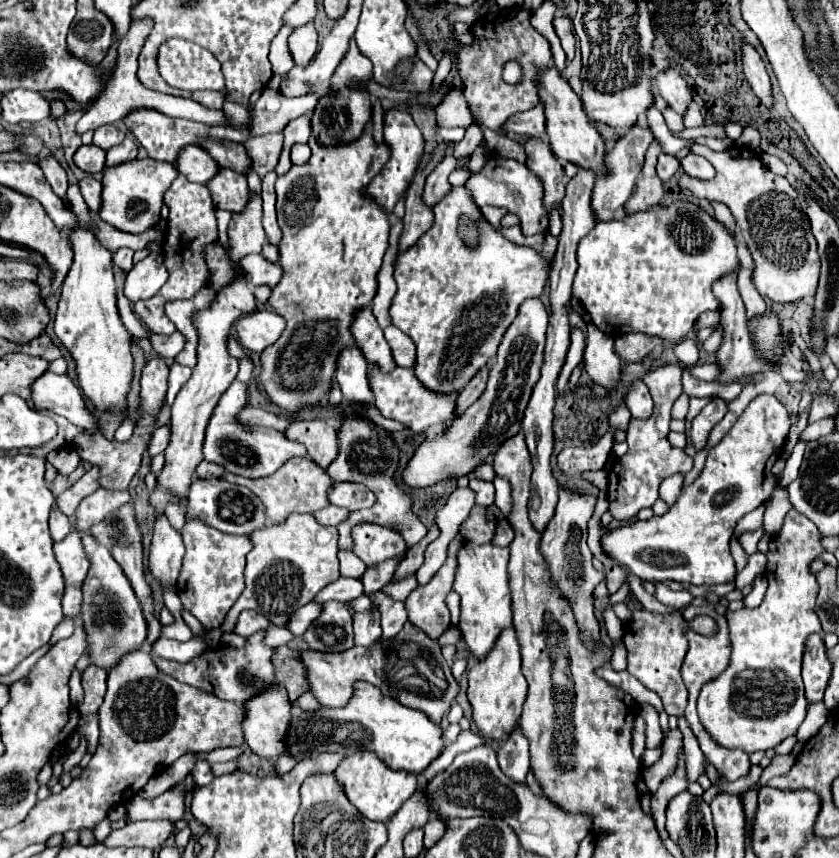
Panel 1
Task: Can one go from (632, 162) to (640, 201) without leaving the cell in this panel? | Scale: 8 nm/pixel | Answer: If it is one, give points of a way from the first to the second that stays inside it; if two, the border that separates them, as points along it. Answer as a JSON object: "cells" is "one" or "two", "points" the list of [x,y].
{"cells":"two","points":[[624,207],[624,204],[626,204],[635,191],[635,183],[642,173],[647,149],[655,139]]}

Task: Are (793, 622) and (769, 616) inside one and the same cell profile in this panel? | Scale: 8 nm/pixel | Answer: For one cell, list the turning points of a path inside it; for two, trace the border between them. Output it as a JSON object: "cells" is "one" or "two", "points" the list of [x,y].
{"cells":"one","points":[[793,623],[781,627]]}

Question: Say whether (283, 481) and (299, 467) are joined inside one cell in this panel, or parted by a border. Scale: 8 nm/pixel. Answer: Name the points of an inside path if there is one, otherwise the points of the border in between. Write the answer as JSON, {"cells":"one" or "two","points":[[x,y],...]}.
{"cells":"one","points":[[291,474]]}

